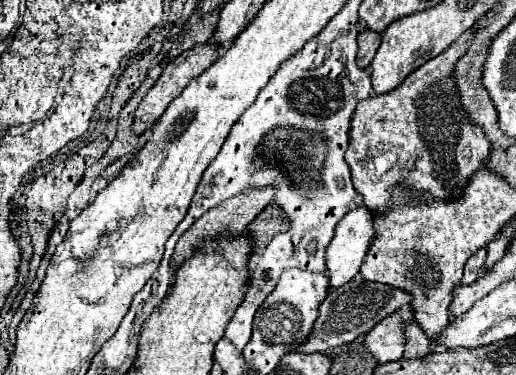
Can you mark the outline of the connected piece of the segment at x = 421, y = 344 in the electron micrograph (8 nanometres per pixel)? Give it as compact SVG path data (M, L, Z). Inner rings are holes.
M418 325L406 327L406 347L404 347L404 359L424 359L430 355L430 341L420 331Z

